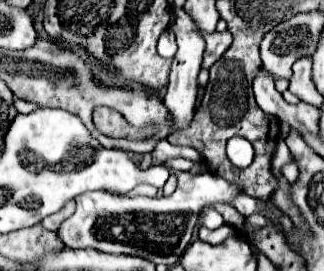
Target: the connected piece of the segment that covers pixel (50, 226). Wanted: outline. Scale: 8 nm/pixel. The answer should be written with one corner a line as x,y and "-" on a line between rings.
72,200
72,202
68,202
60,212
50,214
50,216
48,216
48,218
44,218
40,224
42,224
46,230
56,230
56,228
58,228
58,226
60,226
60,224
62,224
62,222
64,222
72,212
74,212
74,206
76,206
76,204
74,204
74,200

